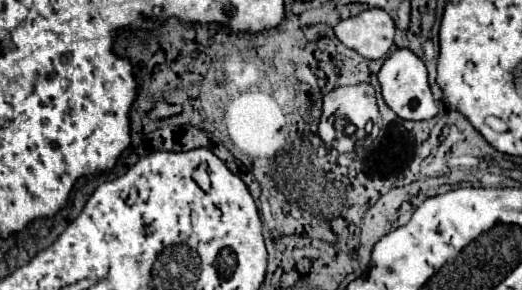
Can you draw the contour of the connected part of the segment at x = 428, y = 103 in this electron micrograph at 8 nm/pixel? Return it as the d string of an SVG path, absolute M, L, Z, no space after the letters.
M397 49L393 55L389 55L383 63L383 67L377 73L377 79L381 83L381 95L385 103L401 117L409 121L421 121L431 119L431 111L437 111L435 99L431 95L429 83L427 83L427 69L423 61L409 49Z

